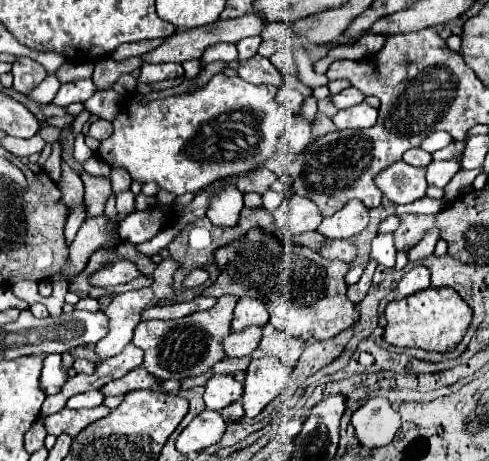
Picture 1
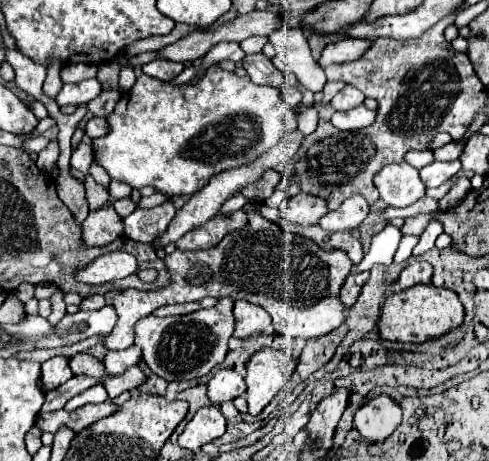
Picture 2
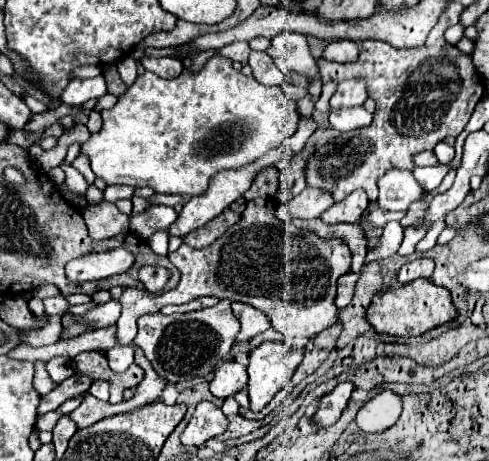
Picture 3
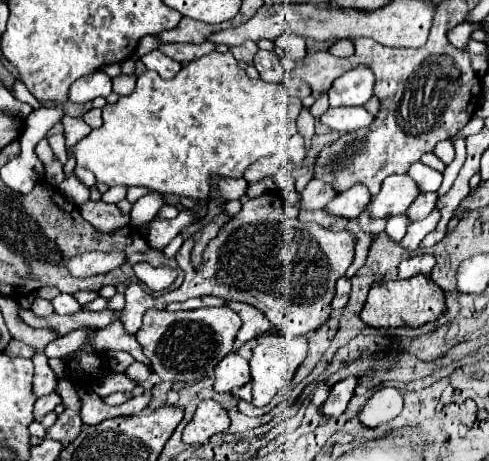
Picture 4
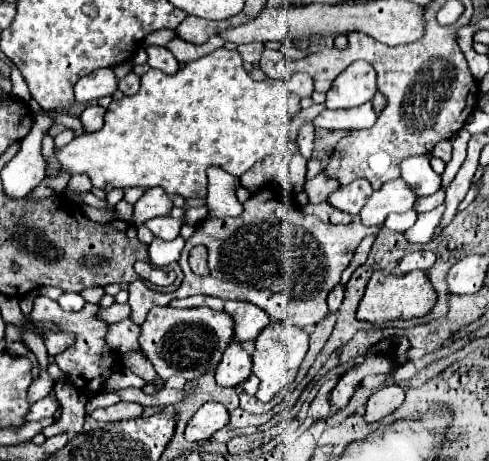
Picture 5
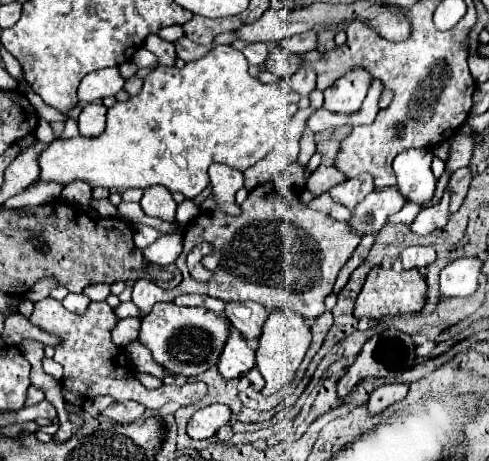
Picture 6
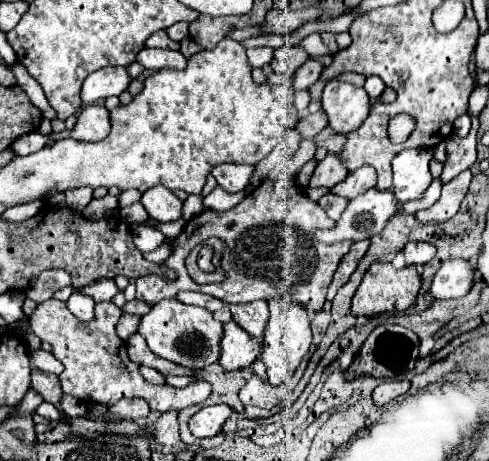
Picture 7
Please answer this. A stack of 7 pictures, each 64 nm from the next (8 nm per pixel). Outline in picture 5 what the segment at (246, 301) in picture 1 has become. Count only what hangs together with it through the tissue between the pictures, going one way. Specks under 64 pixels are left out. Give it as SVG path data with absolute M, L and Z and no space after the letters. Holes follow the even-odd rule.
M226 302L224 310L236 322L236 334L234 334L236 342L256 340L256 336L262 332L262 328L270 324L268 314L248 302Z

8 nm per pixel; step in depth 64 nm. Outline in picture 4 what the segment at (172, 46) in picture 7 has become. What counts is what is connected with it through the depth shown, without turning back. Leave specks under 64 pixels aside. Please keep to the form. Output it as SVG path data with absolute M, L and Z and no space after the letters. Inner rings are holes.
M152 50L150 54L142 56L140 60L144 62L144 66L146 66L148 70L158 72L162 78L172 78L172 76L176 76L176 74L180 72L180 68L182 68L180 62L168 58L166 54L162 54L162 52L158 52L158 50Z

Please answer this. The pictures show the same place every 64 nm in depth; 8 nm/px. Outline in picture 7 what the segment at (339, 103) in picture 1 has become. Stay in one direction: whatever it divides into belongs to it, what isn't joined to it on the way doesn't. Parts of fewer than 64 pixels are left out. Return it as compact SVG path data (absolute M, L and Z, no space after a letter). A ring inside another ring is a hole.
M332 80L322 92L322 108L328 114L334 132L348 134L366 120L368 94L356 84Z

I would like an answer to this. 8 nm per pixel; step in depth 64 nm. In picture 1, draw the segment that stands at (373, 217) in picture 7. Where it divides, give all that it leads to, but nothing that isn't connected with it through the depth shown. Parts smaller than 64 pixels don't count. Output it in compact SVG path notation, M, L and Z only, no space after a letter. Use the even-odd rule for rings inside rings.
M396 162L376 178L376 184L394 204L410 204L426 194L426 168Z

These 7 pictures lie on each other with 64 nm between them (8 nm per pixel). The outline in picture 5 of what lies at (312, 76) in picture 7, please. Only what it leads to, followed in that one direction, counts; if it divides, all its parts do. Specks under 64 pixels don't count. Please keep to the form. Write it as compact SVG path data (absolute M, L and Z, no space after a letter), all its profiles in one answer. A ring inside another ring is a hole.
M292 74L290 80L288 80L288 90L290 90L292 94L298 94L300 98L312 96L312 92L314 92L312 78L310 78L308 74Z

